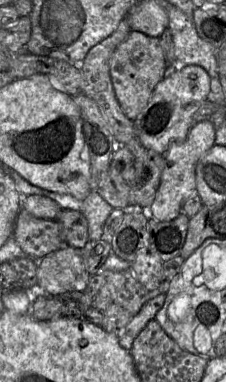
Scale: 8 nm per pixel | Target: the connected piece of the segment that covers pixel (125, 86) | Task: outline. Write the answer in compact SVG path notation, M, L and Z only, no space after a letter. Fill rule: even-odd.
M131 30L110 58L110 76L116 98L125 115L136 120L148 104L156 86L166 76L168 62L159 37Z

